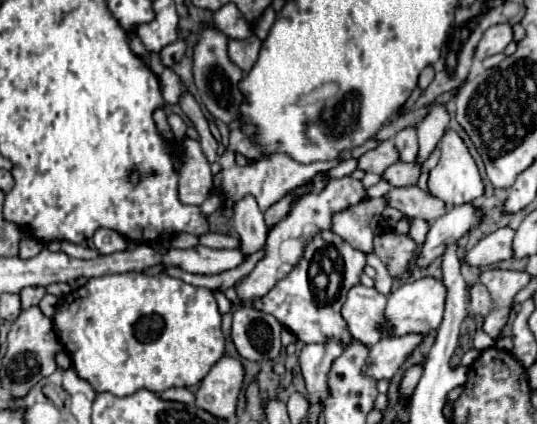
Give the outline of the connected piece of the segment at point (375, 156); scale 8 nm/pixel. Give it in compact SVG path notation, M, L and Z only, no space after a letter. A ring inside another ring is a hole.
M382 141L382 143L378 143L376 149L364 153L358 159L358 169L366 171L366 173L378 173L380 175L384 169L388 169L396 161L398 161L398 153L394 149L394 143Z

